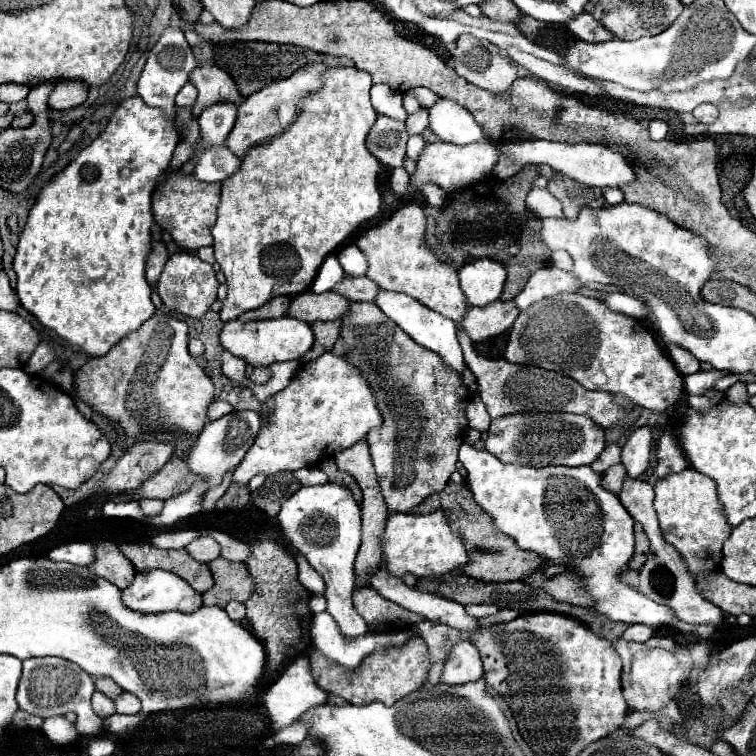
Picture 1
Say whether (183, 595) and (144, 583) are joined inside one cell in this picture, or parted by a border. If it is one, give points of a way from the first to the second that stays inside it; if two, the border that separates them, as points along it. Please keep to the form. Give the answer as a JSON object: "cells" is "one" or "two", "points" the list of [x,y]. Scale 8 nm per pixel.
{"cells":"one","points":[[163,583]]}

